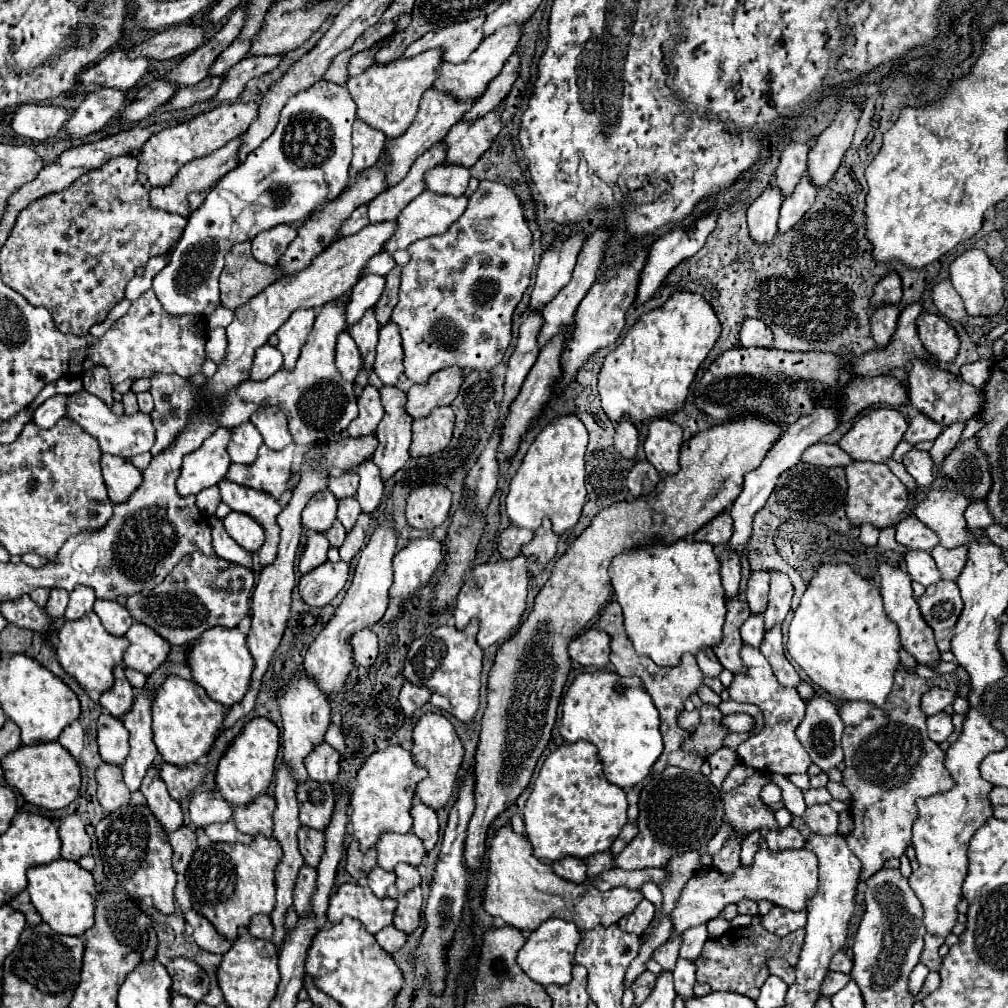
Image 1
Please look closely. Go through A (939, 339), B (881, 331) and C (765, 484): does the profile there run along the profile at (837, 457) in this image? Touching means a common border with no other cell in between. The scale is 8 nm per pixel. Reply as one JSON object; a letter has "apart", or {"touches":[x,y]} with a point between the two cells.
{"A":"apart","B":"apart","C":{"touches":[808,447]}}

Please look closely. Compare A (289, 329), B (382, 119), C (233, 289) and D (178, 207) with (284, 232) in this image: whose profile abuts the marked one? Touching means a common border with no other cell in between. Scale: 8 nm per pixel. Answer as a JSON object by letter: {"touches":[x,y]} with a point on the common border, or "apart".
{"A":"apart","B":"apart","C":{"touches":[258,260]},"D":"apart"}

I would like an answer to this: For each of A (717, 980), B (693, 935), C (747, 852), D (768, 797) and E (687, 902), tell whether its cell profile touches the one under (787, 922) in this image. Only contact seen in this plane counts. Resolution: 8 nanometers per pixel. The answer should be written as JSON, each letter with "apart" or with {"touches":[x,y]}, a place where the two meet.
{"A":{"touches":[777,935]},"B":"apart","C":"apart","D":"apart","E":{"touches":[788,908]}}

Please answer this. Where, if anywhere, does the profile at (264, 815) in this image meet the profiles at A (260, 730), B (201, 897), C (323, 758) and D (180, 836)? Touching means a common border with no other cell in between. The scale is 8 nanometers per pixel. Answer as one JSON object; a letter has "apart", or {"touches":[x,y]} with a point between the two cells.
{"A":{"touches":[250,801]},"B":{"touches":[263,836]},"C":"apart","D":"apart"}

